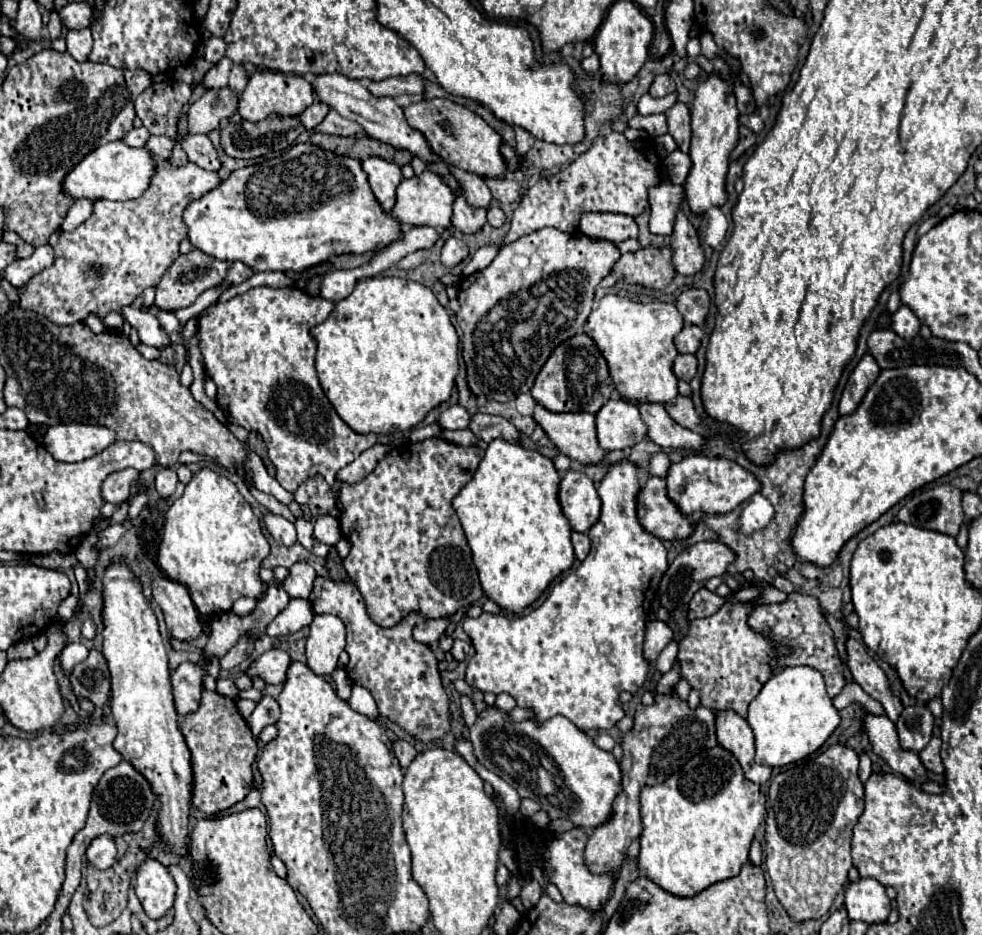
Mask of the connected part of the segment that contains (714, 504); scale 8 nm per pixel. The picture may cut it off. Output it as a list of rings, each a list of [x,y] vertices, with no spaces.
[[[685,456],[681,462],[671,464],[669,472],[667,472],[667,496],[669,500],[679,508],[679,512],[683,516],[691,516],[695,512],[701,514],[727,514],[731,510],[735,510],[739,504],[743,504],[745,500],[751,498],[751,494],[759,492],[759,482],[755,480],[753,474],[749,474],[747,470],[743,470],[739,464],[729,462],[729,460],[719,460],[719,458],[707,458],[707,456]]]

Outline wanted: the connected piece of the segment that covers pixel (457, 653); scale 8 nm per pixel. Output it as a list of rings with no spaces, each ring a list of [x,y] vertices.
[[[455,640],[453,642],[453,648],[451,648],[451,654],[455,660],[467,660],[467,656],[471,654],[471,644],[469,642],[463,642],[463,640]]]

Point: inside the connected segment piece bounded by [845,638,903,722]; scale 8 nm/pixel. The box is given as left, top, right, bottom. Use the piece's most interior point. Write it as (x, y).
(865, 670)

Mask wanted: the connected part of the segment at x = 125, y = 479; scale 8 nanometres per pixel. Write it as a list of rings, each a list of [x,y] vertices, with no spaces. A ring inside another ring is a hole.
[[[133,468],[121,470],[121,472],[113,472],[105,478],[103,486],[101,486],[101,496],[105,502],[119,506],[121,502],[125,502],[129,498],[129,486],[139,478],[139,472]]]

